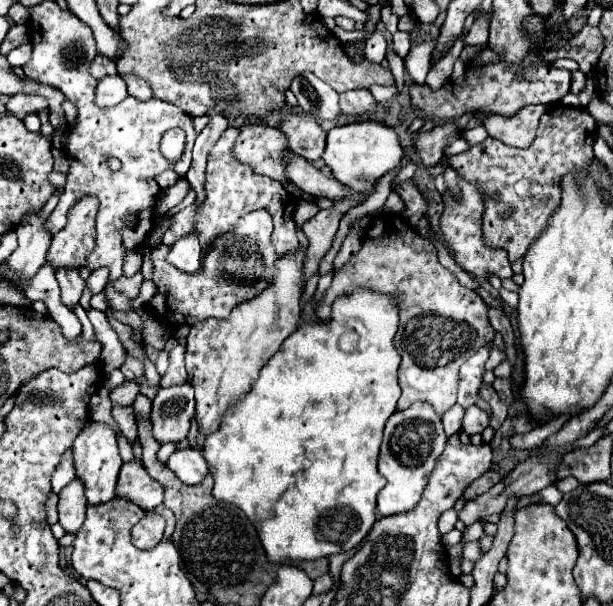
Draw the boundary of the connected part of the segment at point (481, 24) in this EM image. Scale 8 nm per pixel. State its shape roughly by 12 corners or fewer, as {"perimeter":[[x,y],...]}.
{"perimeter":[[486,16],[476,18],[472,28],[458,38],[464,46],[482,46],[488,40]]}

